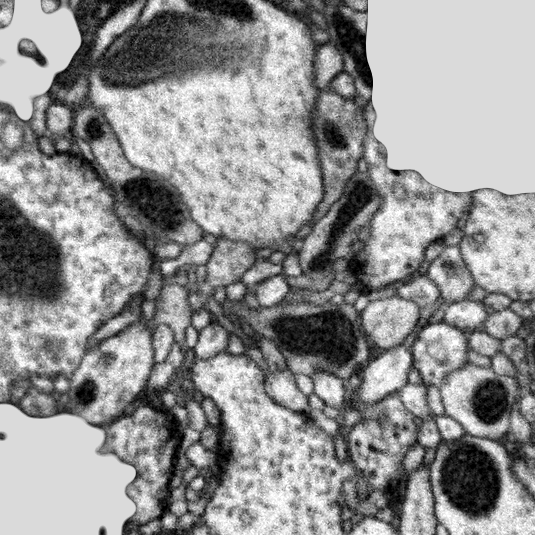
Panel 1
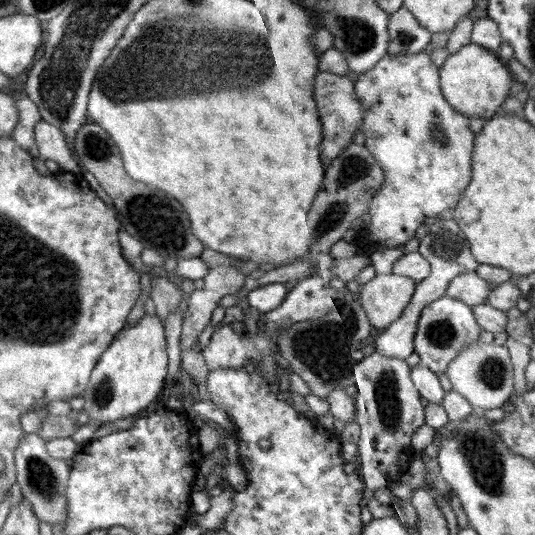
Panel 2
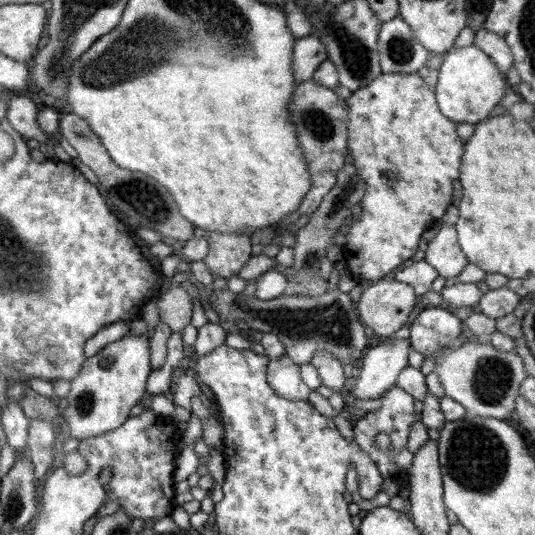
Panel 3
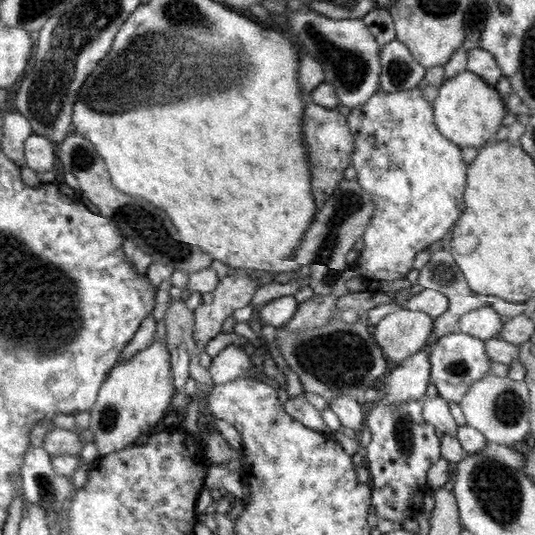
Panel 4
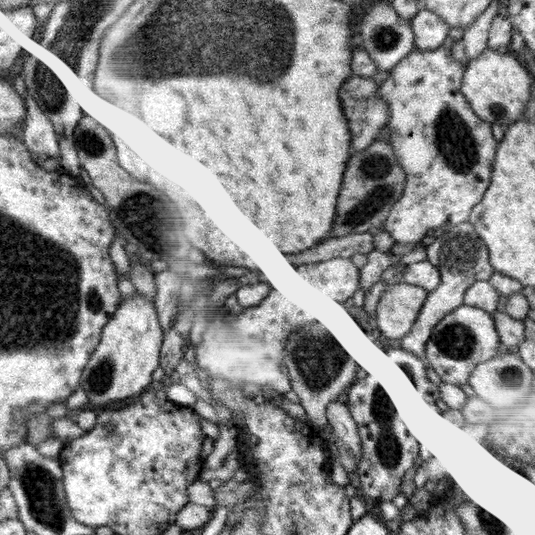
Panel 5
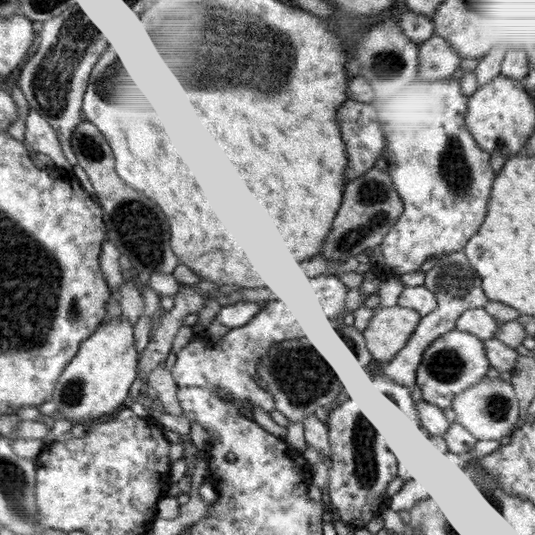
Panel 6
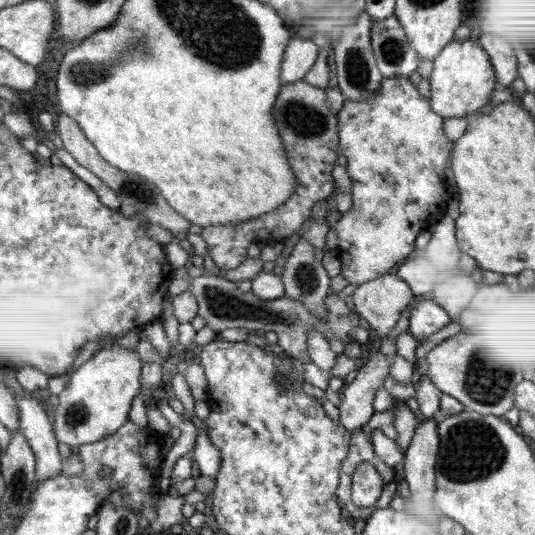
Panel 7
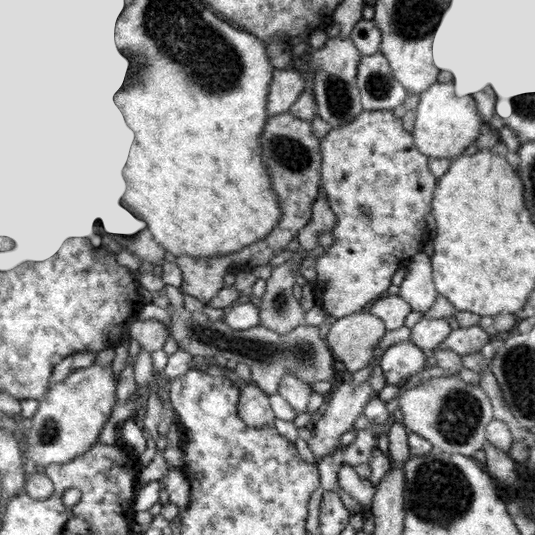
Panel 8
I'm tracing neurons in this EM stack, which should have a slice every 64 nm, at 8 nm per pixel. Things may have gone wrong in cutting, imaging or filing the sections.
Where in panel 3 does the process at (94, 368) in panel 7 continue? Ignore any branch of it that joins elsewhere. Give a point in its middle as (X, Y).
(102, 396)

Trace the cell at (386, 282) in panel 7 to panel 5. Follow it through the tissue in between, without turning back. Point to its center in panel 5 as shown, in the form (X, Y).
(402, 304)

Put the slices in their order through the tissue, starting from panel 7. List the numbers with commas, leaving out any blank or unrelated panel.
7, 8, 3, 1, 4, 2, 6, 5

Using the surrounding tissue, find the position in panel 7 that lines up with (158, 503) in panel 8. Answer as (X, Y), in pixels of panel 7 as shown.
(193, 476)

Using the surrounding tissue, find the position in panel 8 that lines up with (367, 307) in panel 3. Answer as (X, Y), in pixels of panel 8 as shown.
(339, 341)

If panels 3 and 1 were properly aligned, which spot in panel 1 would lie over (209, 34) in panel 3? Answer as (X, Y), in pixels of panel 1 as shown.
(225, 37)

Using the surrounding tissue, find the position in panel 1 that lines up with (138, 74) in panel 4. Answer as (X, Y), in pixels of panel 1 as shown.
(162, 51)

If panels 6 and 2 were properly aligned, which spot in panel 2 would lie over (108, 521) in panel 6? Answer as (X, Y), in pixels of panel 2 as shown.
(147, 517)

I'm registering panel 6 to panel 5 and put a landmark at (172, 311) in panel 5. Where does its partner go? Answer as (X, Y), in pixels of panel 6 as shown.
(152, 328)

